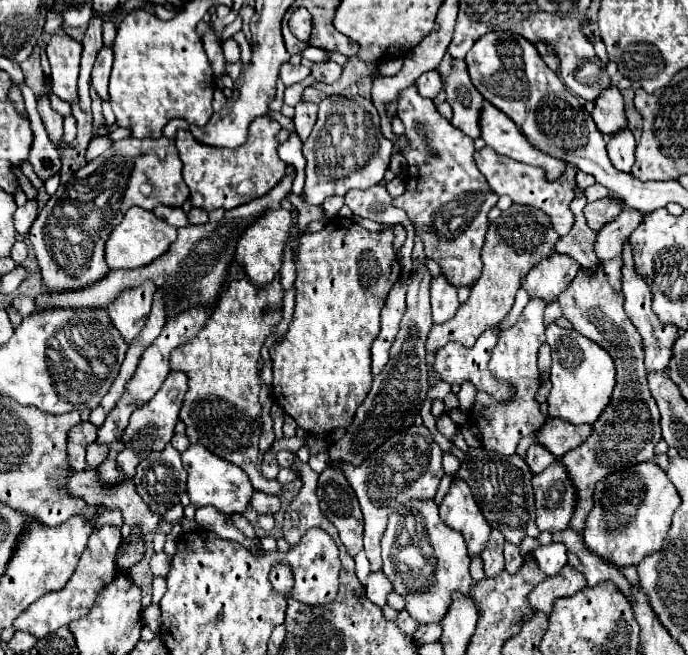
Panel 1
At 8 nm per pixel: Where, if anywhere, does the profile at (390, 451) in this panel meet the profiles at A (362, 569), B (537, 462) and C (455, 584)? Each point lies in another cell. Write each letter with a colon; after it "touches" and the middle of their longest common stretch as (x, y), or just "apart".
A: touches (368, 560)
B: apart
C: touches (387, 524)

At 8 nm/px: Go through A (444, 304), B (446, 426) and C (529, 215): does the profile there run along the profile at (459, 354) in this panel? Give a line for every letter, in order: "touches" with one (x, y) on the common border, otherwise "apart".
A: apart
B: apart
C: touches (467, 346)

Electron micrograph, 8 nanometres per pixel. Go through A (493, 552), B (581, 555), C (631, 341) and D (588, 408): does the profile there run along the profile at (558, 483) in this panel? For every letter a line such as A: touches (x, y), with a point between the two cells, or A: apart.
A: apart
B: touches (560, 530)
C: touches (574, 486)
D: apart

